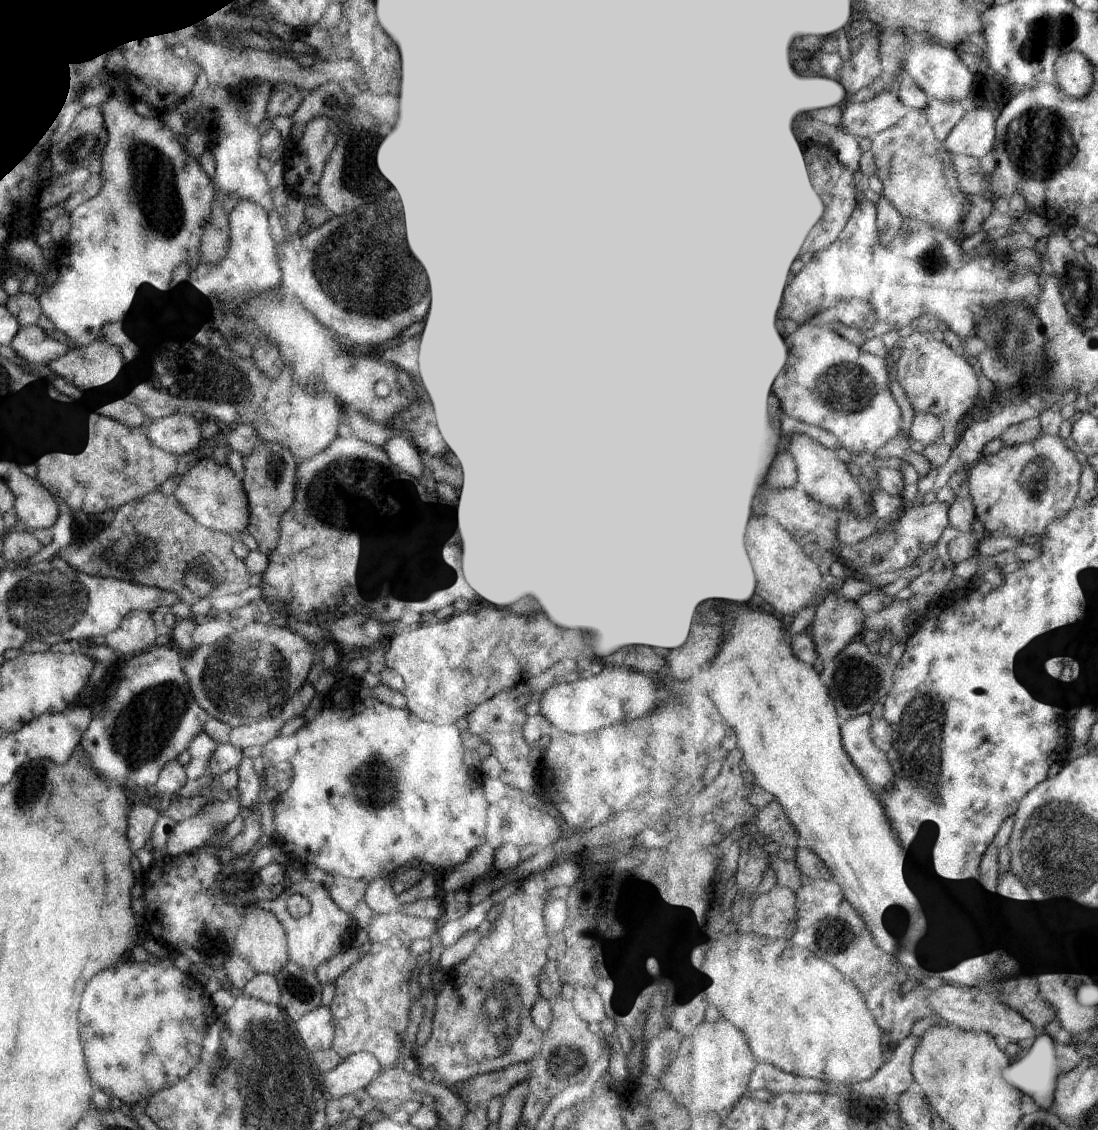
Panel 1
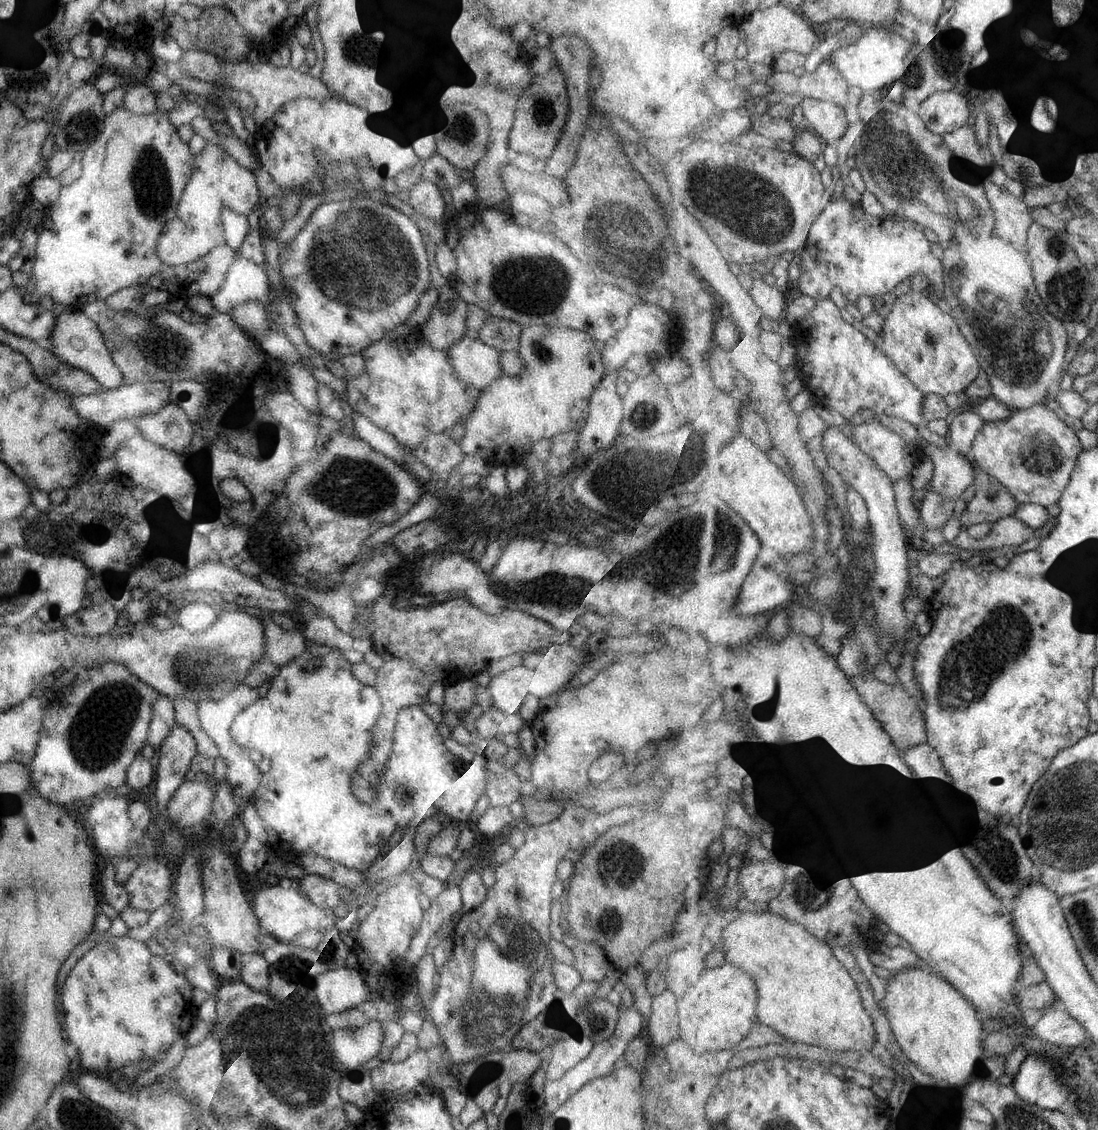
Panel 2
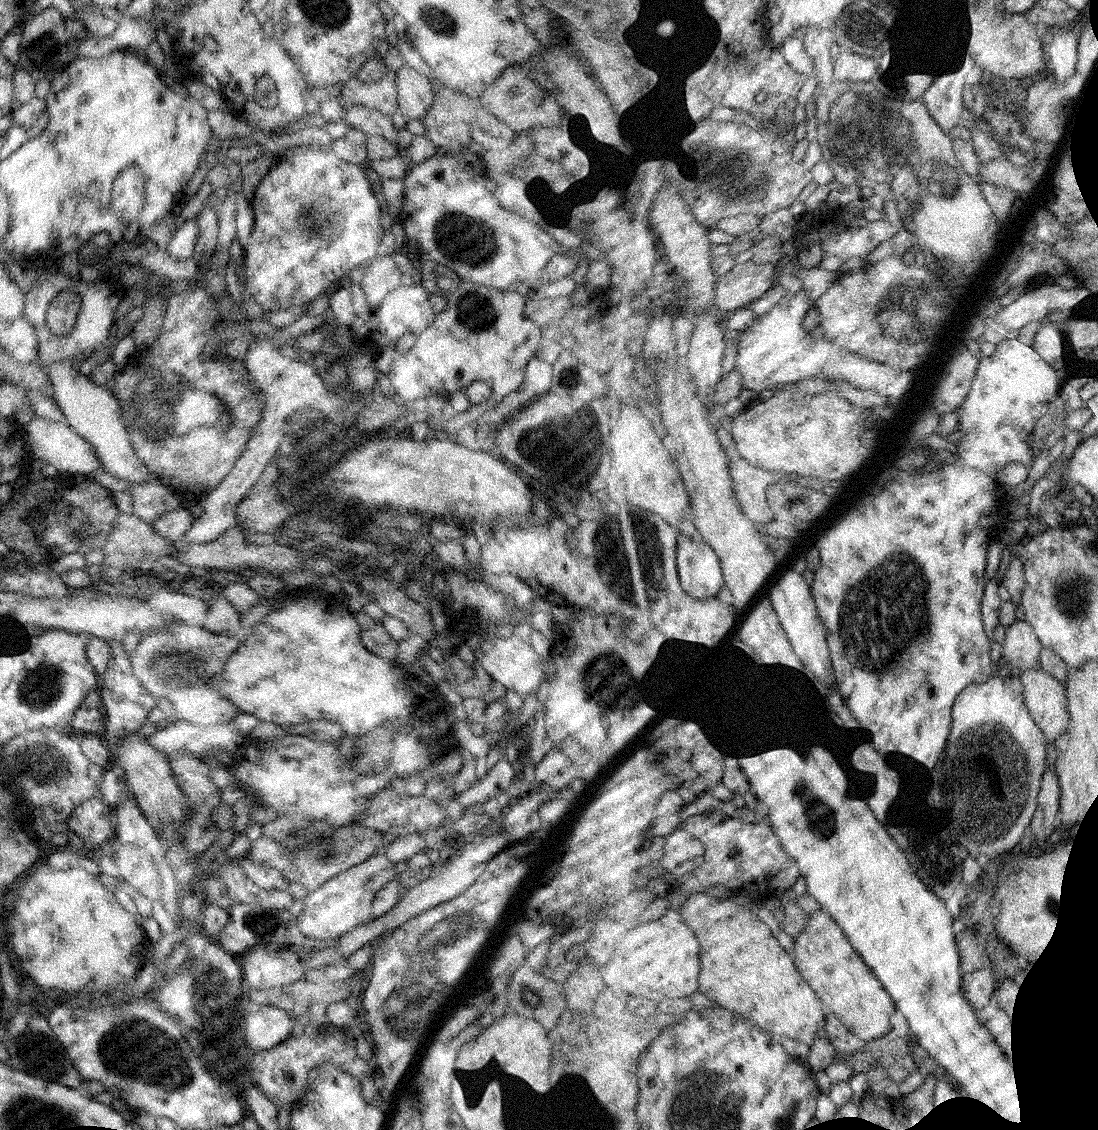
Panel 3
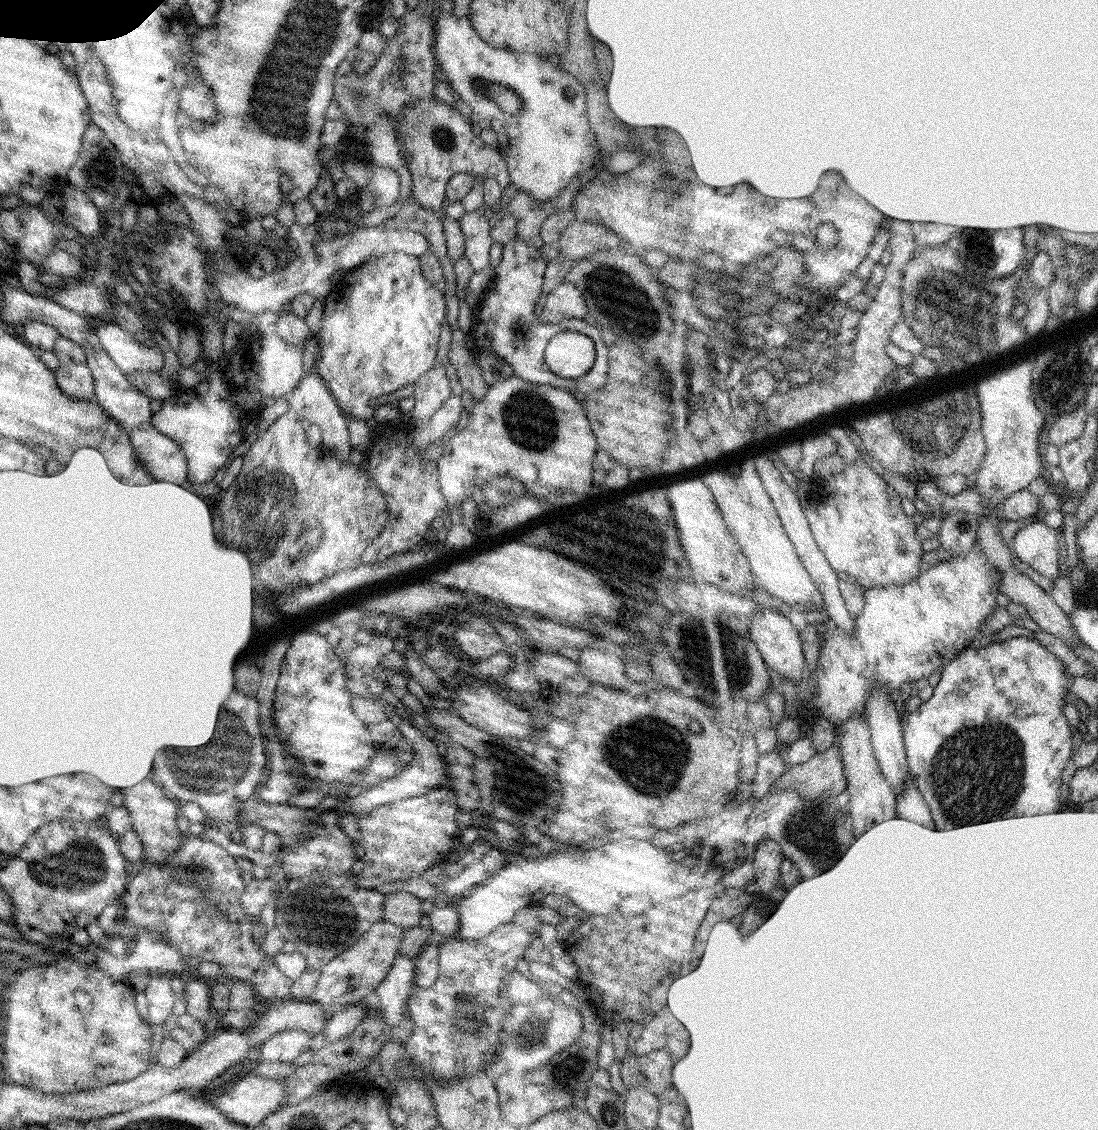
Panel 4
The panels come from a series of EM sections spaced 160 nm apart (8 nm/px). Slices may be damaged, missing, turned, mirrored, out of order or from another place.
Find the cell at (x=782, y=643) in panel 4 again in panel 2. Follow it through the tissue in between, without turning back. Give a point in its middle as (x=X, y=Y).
(x=764, y=592)

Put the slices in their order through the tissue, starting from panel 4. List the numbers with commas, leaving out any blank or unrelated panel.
4, 3, 2, 1

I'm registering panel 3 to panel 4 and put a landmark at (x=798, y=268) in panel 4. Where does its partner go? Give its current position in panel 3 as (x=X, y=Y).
(x=762, y=161)

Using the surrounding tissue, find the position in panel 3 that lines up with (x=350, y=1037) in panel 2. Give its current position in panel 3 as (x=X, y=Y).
(x=283, y=1015)

